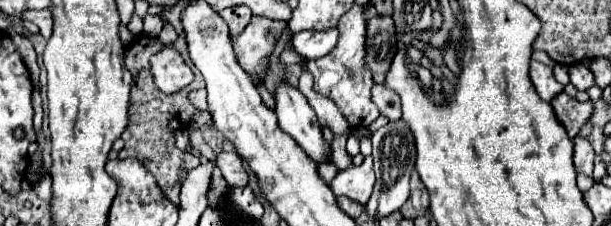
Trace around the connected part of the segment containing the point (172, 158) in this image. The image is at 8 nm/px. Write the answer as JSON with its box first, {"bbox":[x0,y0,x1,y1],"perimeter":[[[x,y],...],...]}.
{"bbox":[119,33,205,205],"perimeter":[[[185,33],[179,35],[179,39],[175,41],[175,47],[181,51],[183,59],[187,61],[187,65],[193,69],[195,79],[193,83],[175,93],[175,95],[165,95],[163,91],[159,91],[153,83],[153,75],[149,71],[149,55],[155,53],[155,49],[161,49],[163,45],[159,45],[155,39],[149,39],[147,35],[139,35],[125,51],[125,65],[127,69],[133,73],[133,89],[131,89],[131,113],[129,113],[129,127],[123,133],[123,141],[125,147],[119,151],[119,159],[127,159],[127,157],[135,157],[139,159],[155,177],[159,187],[163,189],[163,193],[175,203],[179,205],[179,191],[181,191],[181,173],[189,173],[195,165],[199,165],[199,159],[193,155],[185,155],[183,151],[179,151],[175,147],[175,133],[181,129],[187,129],[191,123],[191,117],[195,113],[193,103],[189,101],[189,93],[195,89],[203,89],[205,81],[203,75],[193,67],[193,61],[189,59],[187,53],[187,43],[185,43]]]}

